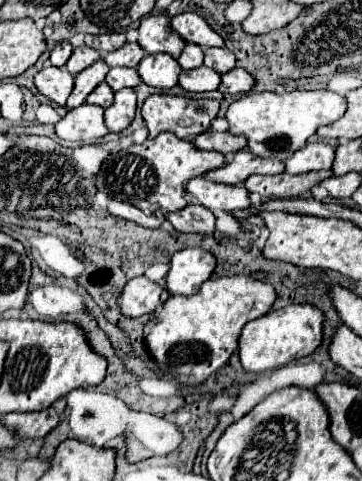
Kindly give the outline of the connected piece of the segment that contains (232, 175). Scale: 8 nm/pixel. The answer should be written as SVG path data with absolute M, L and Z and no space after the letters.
M240 150L234 154L232 162L228 166L208 170L204 178L220 184L240 184L252 174L280 174L284 172L284 164L280 160L268 160L268 158L256 158L248 150Z

